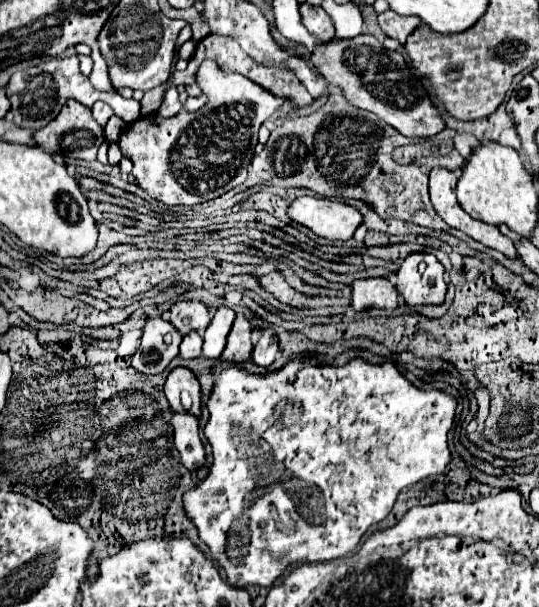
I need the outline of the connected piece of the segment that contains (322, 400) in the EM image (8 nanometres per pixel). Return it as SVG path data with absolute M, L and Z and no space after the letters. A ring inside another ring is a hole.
M303 356L303 358L289 360L281 368L267 372L267 374L249 374L239 364L229 364L229 368L219 372L213 382L211 394L207 400L207 410L209 410L209 420L207 420L203 432L213 448L213 462L209 468L209 474L201 482L197 482L193 488L185 490L185 494L183 494L185 514L197 526L199 538L209 546L215 562L225 570L227 582L231 586L269 588L275 584L277 578L283 576L283 572L293 562L323 562L323 560L333 560L333 558L339 558L339 556L353 552L355 546L359 544L361 536L373 524L381 522L391 512L397 494L405 486L413 486L427 476L443 474L447 464L451 462L447 434L449 434L453 420L455 420L457 400L439 388L421 390L421 388L413 386L397 370L397 366L393 362L371 364L363 358L353 358L345 366L333 366L333 364L319 362L315 356Z

